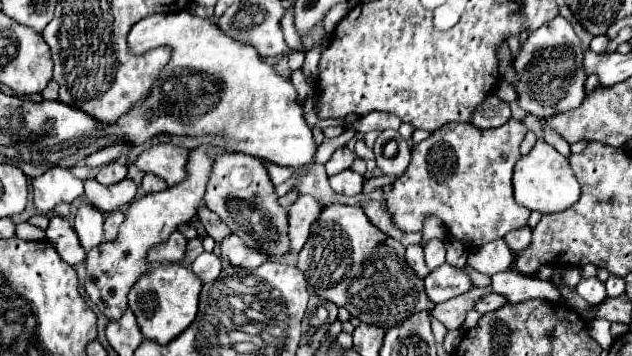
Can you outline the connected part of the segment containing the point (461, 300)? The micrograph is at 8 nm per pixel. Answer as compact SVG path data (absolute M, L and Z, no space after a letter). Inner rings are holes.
M489 286L483 288L471 288L467 294L455 296L453 300L447 300L443 304L437 304L431 314L447 328L447 330L455 330L461 328L465 322L465 314L469 310L475 308L475 302L479 298L483 298L483 294L489 294Z

